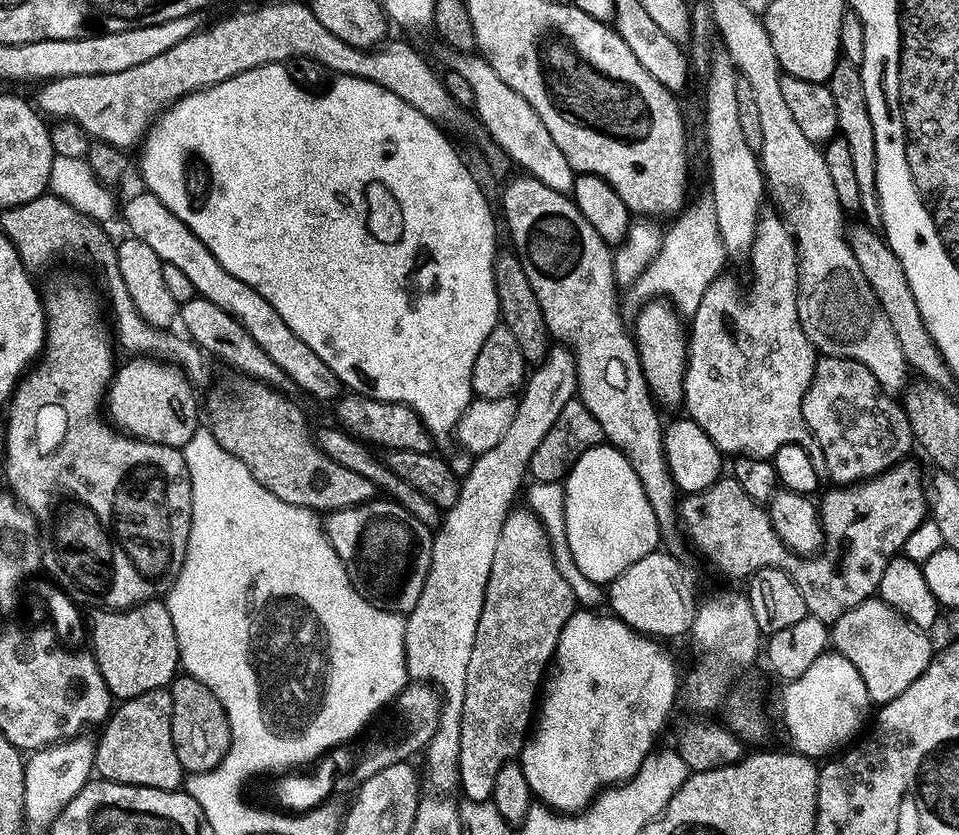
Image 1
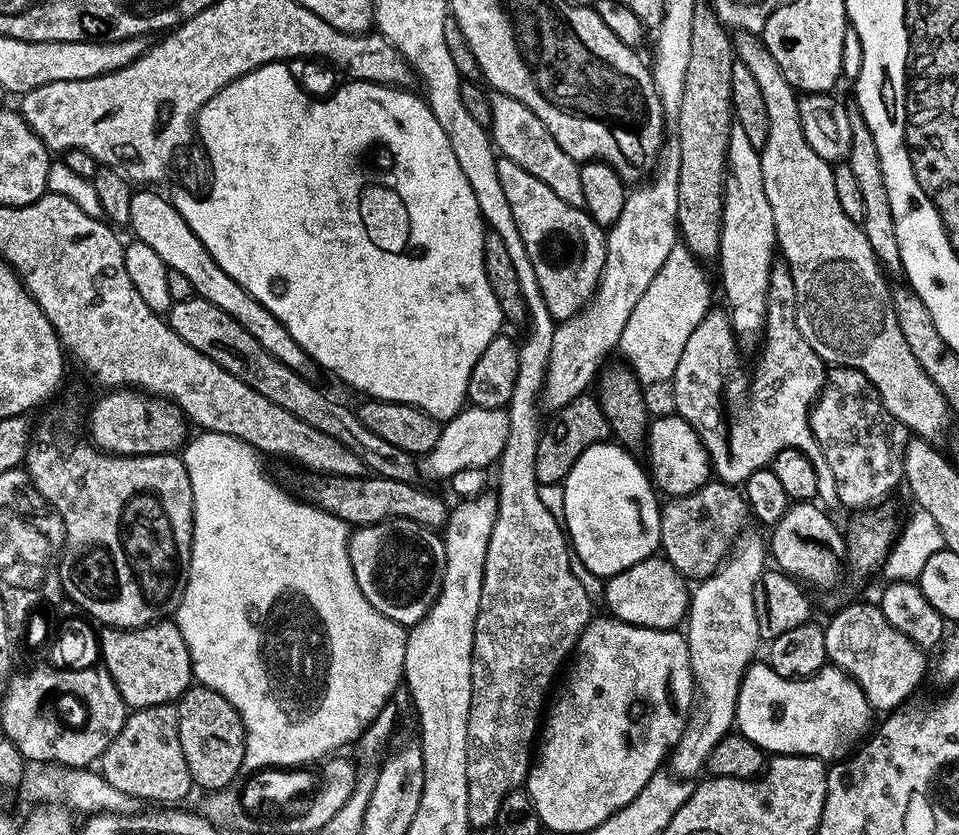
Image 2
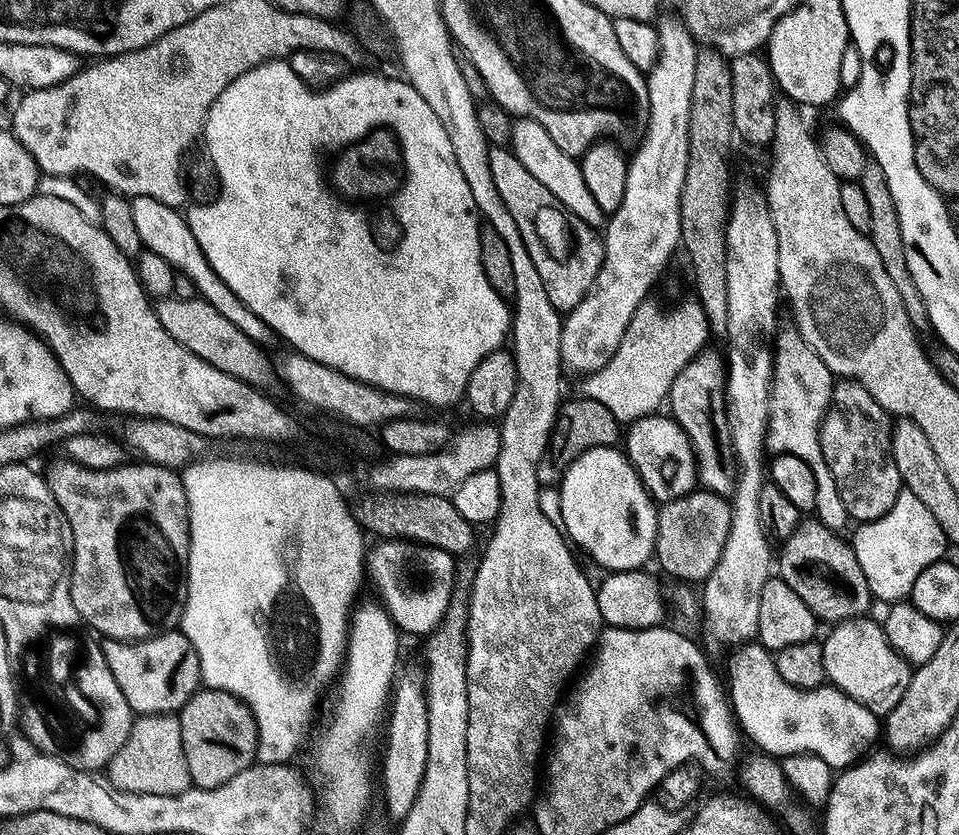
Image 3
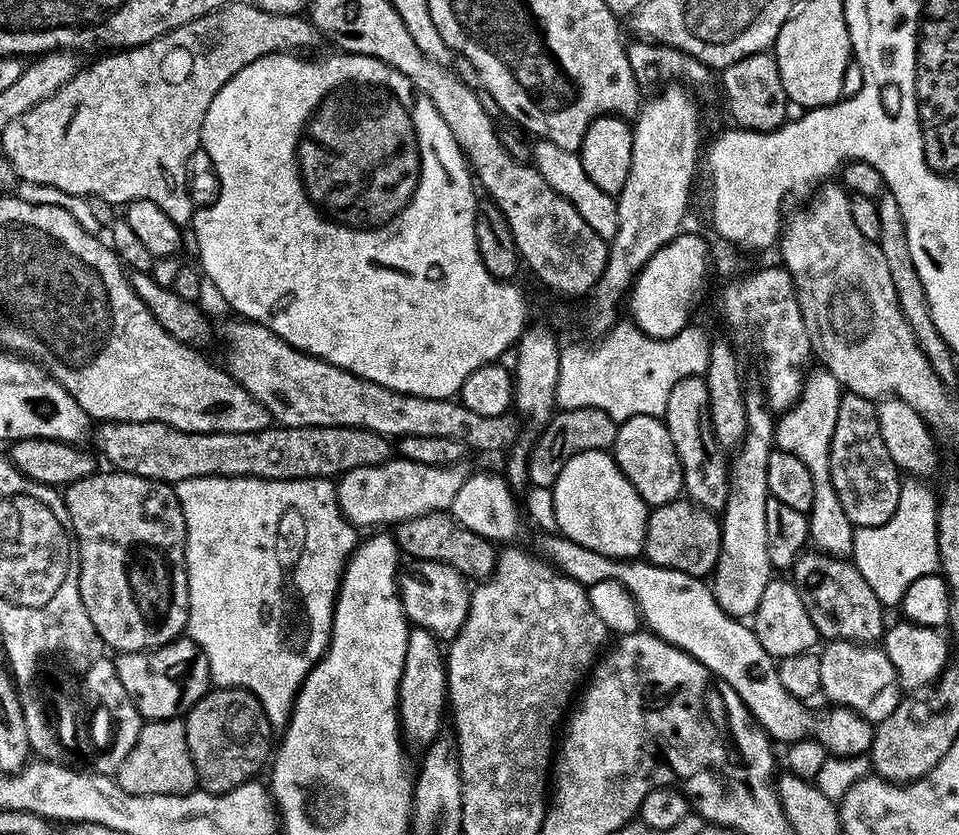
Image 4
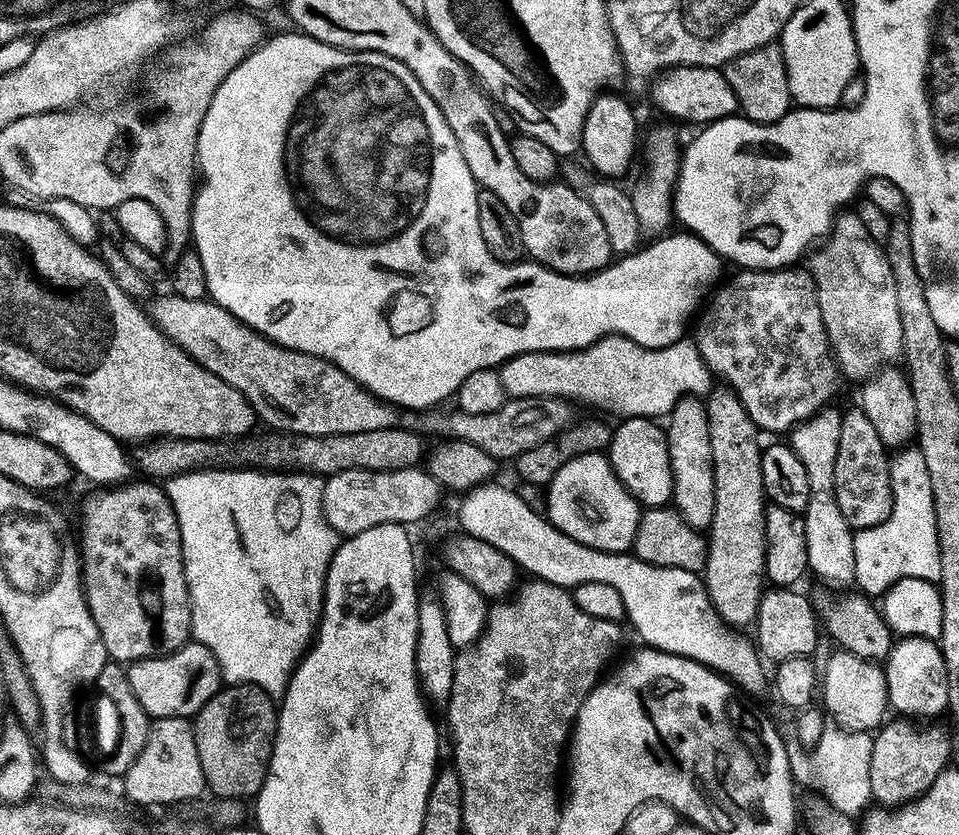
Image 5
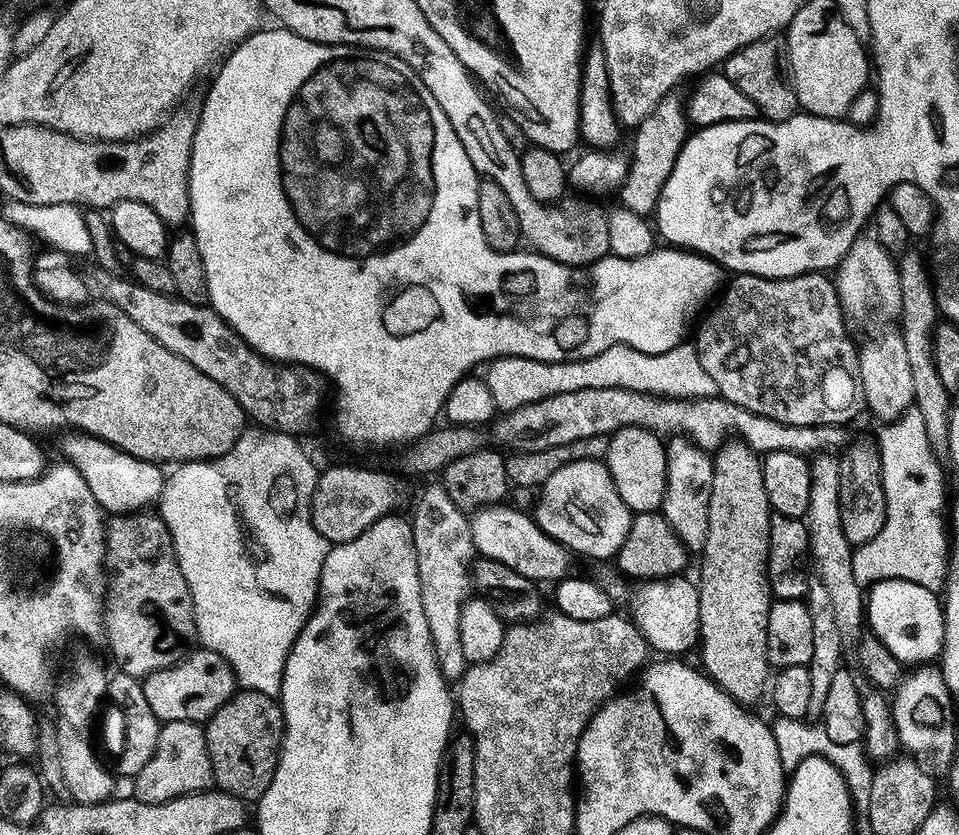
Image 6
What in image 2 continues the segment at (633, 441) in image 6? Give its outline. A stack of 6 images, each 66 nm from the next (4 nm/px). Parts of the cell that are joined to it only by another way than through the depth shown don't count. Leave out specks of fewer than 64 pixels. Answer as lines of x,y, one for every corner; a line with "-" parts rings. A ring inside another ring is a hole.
669,414
651,421
650,444
652,440
652,468
650,480
665,497
685,496
709,483
714,472
714,461
708,455
708,447
696,433
696,428
686,418

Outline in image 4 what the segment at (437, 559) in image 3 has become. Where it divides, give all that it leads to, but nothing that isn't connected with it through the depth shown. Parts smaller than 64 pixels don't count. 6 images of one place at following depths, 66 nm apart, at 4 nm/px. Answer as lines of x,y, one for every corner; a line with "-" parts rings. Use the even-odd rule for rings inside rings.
419,561
420,576
399,577
400,601
409,621
417,628
424,628
441,642
451,642
462,630
468,613
470,595
469,581
454,566
434,562

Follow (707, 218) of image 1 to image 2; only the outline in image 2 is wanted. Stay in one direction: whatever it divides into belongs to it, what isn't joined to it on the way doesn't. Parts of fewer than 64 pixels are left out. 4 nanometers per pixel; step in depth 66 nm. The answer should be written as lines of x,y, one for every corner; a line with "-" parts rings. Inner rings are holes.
676,243
666,262
662,262
662,270
654,274
654,282
646,286
646,294
638,298
638,306
634,306
634,311
630,313
630,322
626,322
622,330
618,352
628,359
625,360
627,367
636,373
641,385
671,381
690,334
698,330
698,324
713,307
712,284
703,266
683,243

